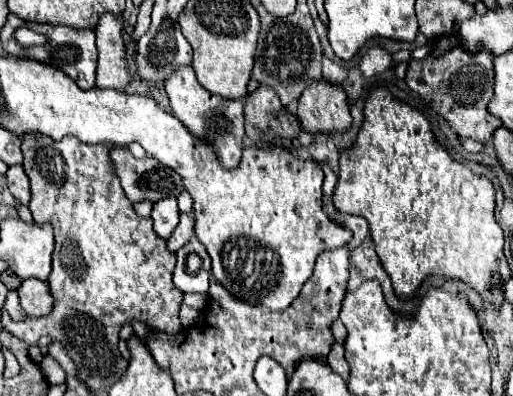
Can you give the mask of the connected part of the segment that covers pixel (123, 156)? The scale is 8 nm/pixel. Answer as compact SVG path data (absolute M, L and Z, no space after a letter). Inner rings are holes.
M114 145L110 149L110 161L126 197L132 203L144 199L160 201L168 195L178 197L184 189L180 175L172 169L168 171L168 167L160 165L154 157L134 159L126 147Z

